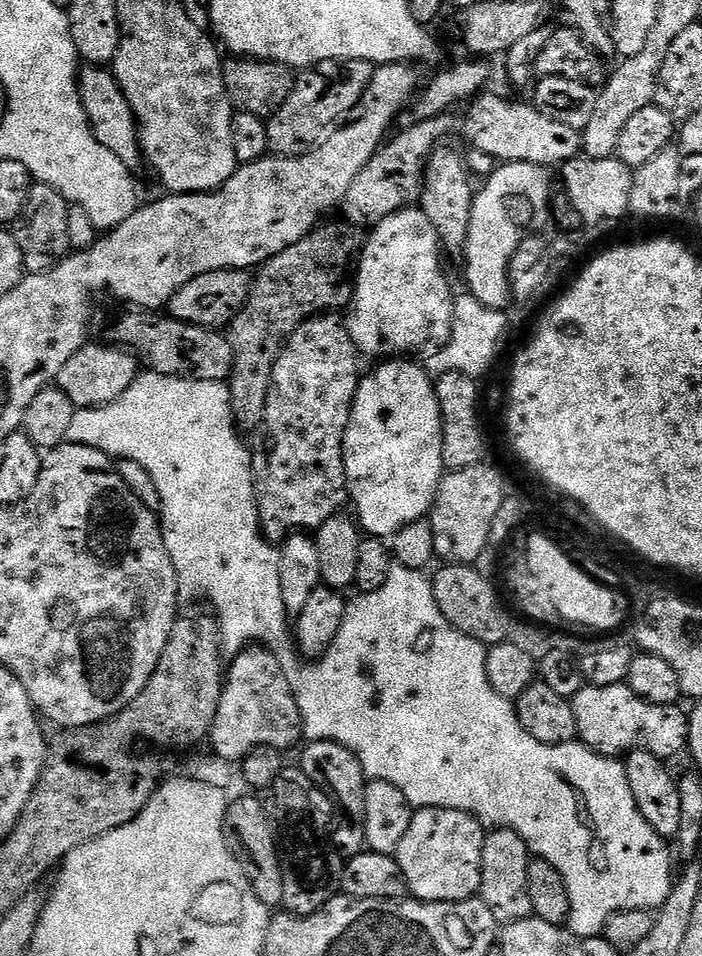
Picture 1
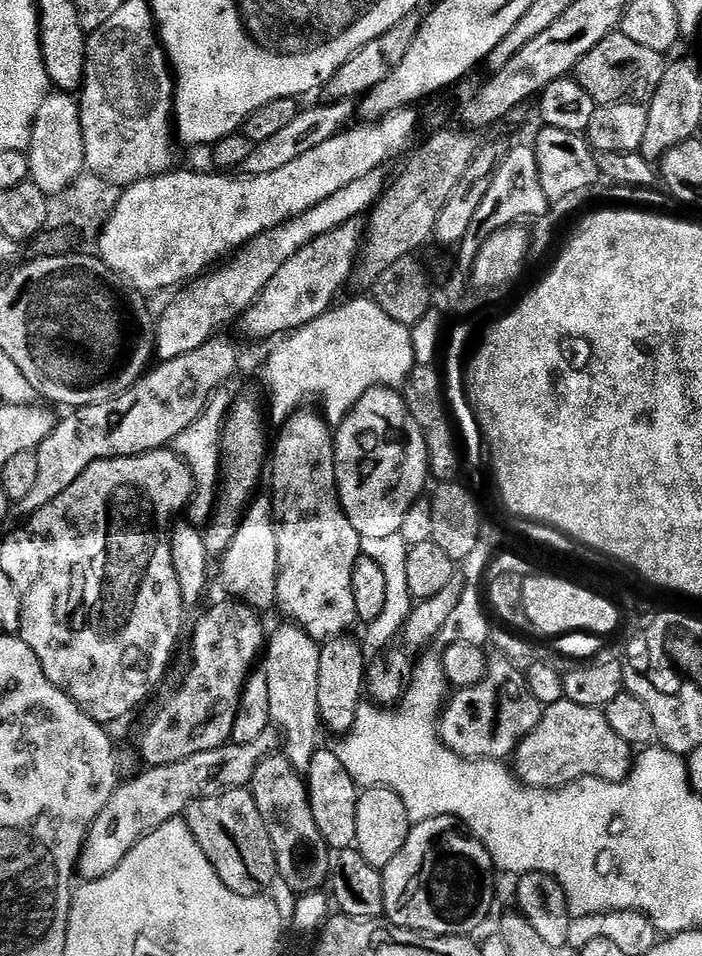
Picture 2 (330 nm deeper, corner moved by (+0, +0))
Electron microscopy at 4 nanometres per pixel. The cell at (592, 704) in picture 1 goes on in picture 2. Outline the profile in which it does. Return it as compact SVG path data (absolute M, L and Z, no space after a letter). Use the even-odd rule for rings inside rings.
M559 700L544 708L544 716L536 729L530 733L514 753L514 770L524 783L532 788L561 789L566 784L581 780L583 776L592 776L596 780L608 780L611 784L618 784L628 779L632 773L634 763L633 745L627 744L618 734L614 734L610 722L606 722L603 711L590 706L578 706L578 702Z

